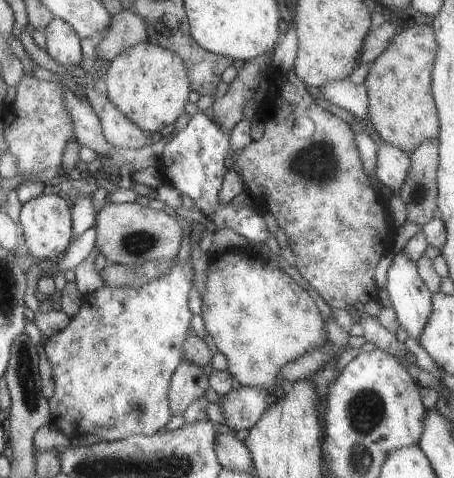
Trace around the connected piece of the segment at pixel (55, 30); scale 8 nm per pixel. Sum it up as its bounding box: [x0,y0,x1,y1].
[43,18,82,69]

